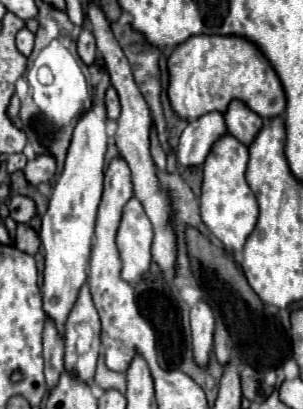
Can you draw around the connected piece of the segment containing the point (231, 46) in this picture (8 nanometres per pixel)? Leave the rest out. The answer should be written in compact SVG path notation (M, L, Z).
M191 36L183 44L179 44L173 54L167 60L167 72L169 72L169 88L167 96L171 102L171 110L177 114L179 120L197 120L199 116L205 116L209 112L221 112L229 108L233 100L241 100L247 108L251 108L261 118L277 118L285 112L285 94L281 88L281 82L267 62L267 58L245 38L239 36Z

